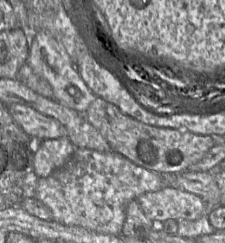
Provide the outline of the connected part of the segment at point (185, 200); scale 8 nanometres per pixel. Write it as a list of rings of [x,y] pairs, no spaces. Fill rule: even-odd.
[[[171,186],[144,193],[137,201],[147,218],[154,223],[168,219],[197,220],[207,215],[207,204],[200,196]]]

